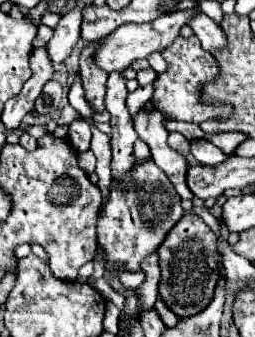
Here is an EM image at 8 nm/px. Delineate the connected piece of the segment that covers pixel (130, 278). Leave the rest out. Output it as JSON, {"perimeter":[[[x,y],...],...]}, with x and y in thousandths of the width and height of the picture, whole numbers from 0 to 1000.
{"perimeter":[[[471,801],[463,807],[463,825],[471,825],[471,837],[478,837],[486,855],[533,855],[533,849],[549,849],[565,837],[565,813],[549,813],[549,801],[541,807]]]}

